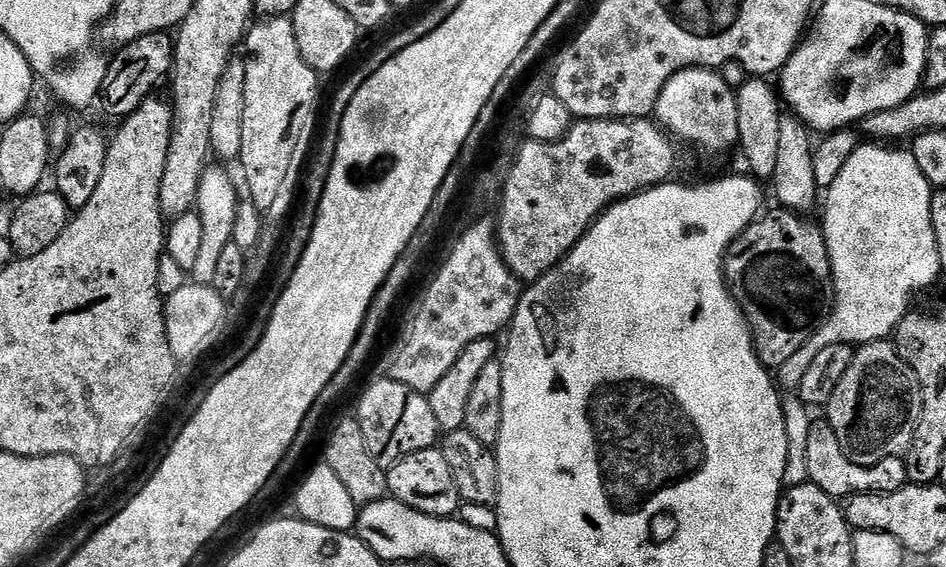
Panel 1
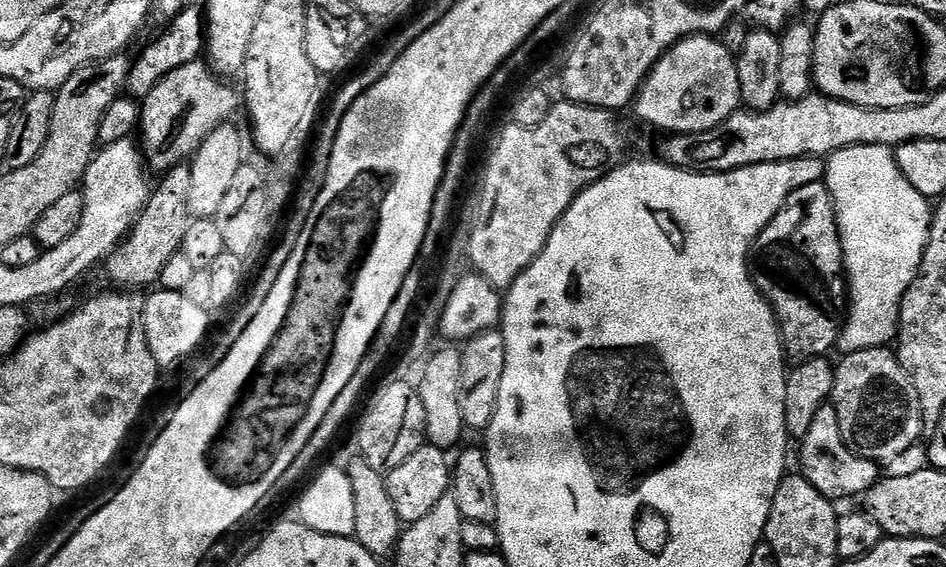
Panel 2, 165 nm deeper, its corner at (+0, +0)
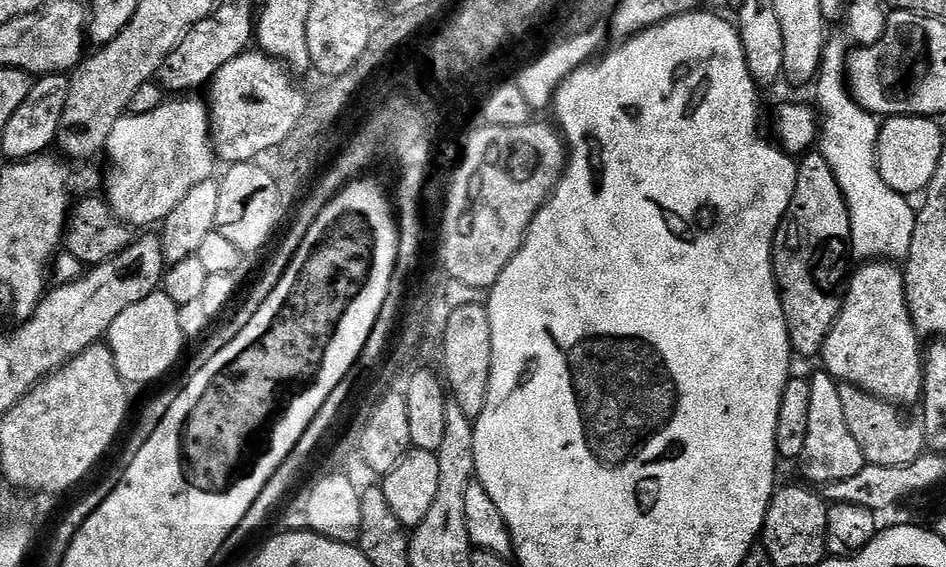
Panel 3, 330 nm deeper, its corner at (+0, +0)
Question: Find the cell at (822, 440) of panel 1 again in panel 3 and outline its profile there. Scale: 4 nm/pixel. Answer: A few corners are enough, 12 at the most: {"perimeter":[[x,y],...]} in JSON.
{"perimeter":[[808,380],[810,419],[798,467],[809,485],[842,482],[865,466],[840,384]]}

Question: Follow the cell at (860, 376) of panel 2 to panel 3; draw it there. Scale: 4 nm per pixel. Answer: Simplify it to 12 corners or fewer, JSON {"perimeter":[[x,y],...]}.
{"perimeter":[[840,384],[846,426],[867,463],[906,466],[926,451],[901,405]]}

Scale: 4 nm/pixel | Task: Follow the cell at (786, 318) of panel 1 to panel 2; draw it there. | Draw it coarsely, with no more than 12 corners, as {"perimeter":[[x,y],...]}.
{"perimeter":[[827,183],[789,194],[750,275],[789,361],[835,349],[850,297]]}

